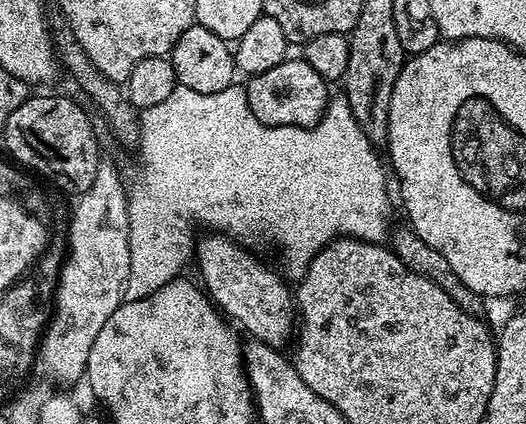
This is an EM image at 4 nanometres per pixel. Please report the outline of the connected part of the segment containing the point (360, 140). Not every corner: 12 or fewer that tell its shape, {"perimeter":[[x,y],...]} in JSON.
{"perimeter":[[233,83],[139,114],[124,301],[192,228],[280,248],[380,243],[377,150],[336,95],[264,125]]}

